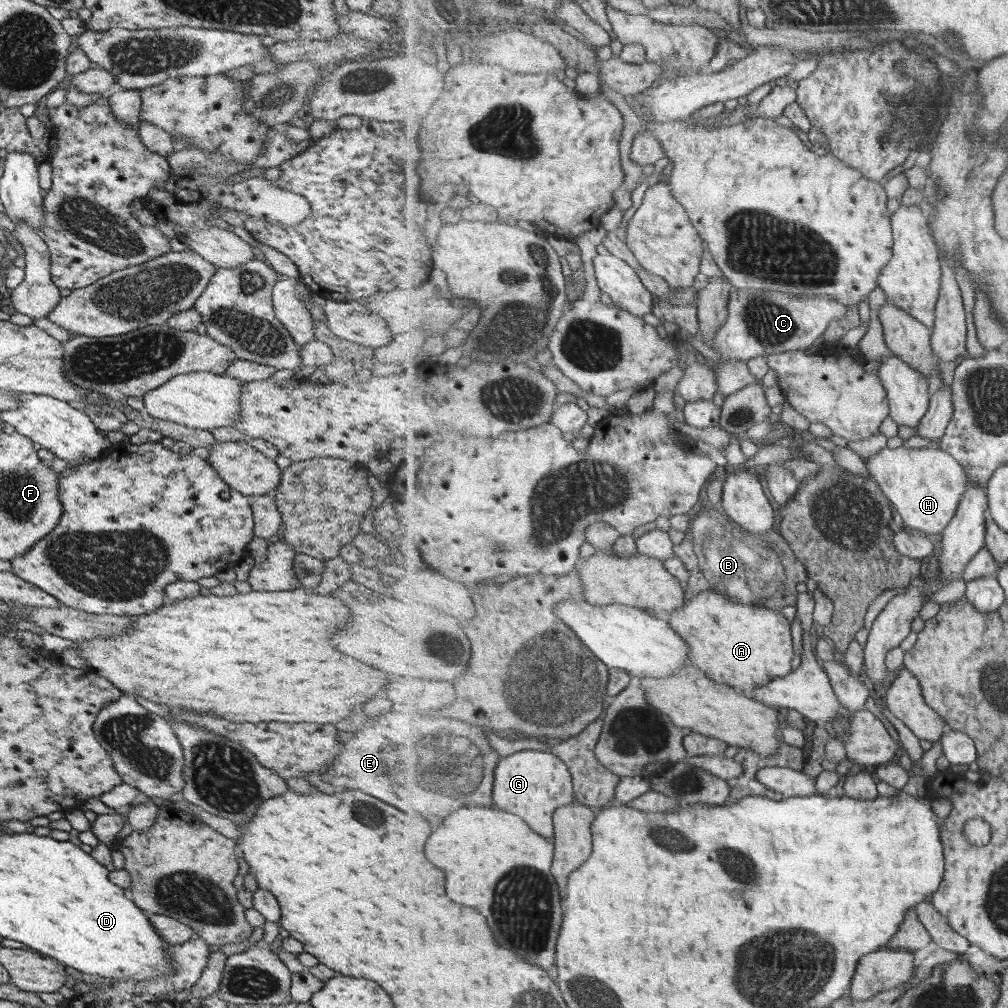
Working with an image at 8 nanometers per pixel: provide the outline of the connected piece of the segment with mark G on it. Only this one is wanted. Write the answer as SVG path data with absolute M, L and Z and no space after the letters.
M533 750L516 752L499 762L495 778L495 790L493 791L495 804L499 804L501 810L507 810L507 812L513 812L513 814L525 818L525 822L529 822L529 826L533 826L533 830L537 830L541 836L553 840L556 833L554 825L556 810L575 802L577 799L572 772L566 762L552 752L534 752Z

